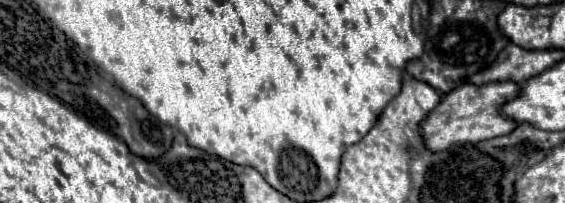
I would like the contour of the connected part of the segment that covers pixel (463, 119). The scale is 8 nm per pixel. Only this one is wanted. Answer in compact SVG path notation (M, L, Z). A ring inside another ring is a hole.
M493 82L485 86L461 84L449 94L445 94L445 98L419 124L425 148L429 152L441 152L453 146L475 144L481 140L509 134L517 124L511 122L509 118L499 118L495 110L499 110L499 102L503 102L503 98L511 98L511 94L515 94L515 86L517 86L515 82L499 82L499 84Z

